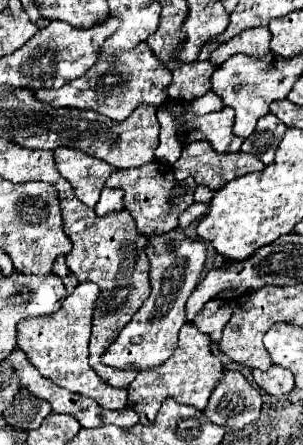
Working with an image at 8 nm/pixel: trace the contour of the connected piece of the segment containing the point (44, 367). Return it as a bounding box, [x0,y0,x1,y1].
[17,284,127,408]

